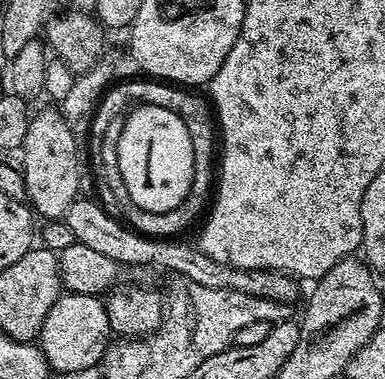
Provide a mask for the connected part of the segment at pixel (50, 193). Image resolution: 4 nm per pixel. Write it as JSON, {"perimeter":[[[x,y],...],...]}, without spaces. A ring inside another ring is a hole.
{"perimeter":[[[42,109],[39,113],[37,110],[31,116],[28,135],[20,150],[20,168],[26,176],[28,201],[33,212],[42,219],[65,218],[71,203],[80,195],[78,188],[82,185],[82,157],[78,154],[75,126],[54,109]]]}

